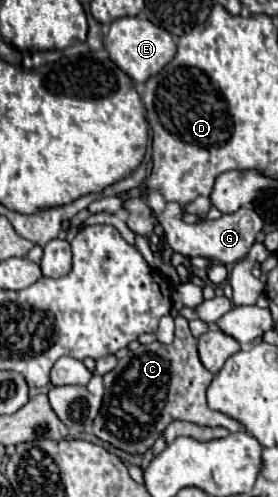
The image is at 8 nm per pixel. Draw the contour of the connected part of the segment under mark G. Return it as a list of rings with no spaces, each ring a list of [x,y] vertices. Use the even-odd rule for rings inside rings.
[[[170,202],[166,210],[158,216],[158,220],[166,232],[166,242],[174,252],[186,258],[202,256],[208,260],[218,260],[222,264],[234,264],[246,258],[250,246],[254,244],[256,234],[262,230],[262,220],[252,208],[240,208],[232,214],[224,214],[218,220],[202,220],[198,224],[186,224],[182,222],[182,206]]]

